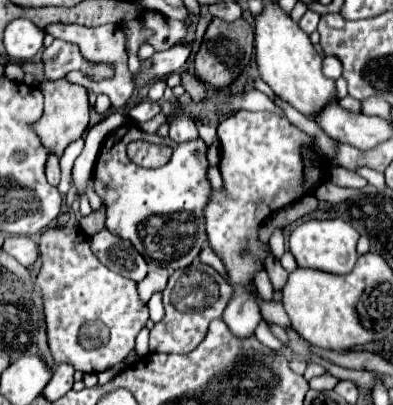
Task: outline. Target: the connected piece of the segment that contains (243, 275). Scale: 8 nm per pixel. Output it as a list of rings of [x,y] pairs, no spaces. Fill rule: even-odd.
[[[237,110],[219,122],[217,136],[221,144],[219,170],[225,182],[225,194],[213,190],[211,202],[207,204],[207,242],[223,258],[229,282],[235,290],[233,302],[223,312],[223,322],[235,338],[245,340],[255,334],[261,314],[255,298],[247,294],[243,286],[253,280],[251,270],[255,270],[255,266],[263,266],[269,252],[269,246],[257,240],[257,230],[271,212],[299,200],[305,194],[301,148],[315,146],[305,132],[297,130],[289,120],[283,120],[273,112]],[[243,248],[249,248],[251,254],[241,256],[239,250]]]

